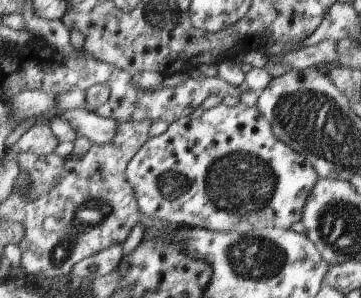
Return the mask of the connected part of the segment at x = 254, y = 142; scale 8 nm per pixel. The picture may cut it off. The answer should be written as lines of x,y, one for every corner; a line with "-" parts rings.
219,103
207,110
193,111
188,116
168,123
162,134
146,139
146,142
140,146
136,154
128,161
124,174
126,182
132,187
137,208
142,216
152,216
156,220
170,222
172,226
181,225
188,226
190,229
204,228
218,232
237,232
238,234
246,234
249,230
254,230
255,228
267,229
276,227
282,230
288,229
291,224
301,219
301,210
305,200
312,192
316,180
318,180
318,174
314,172
310,162
305,162
304,156
294,152
289,146
274,138
269,122
260,114
257,107
254,105
248,107
242,103
232,107

